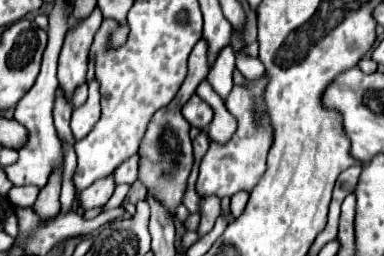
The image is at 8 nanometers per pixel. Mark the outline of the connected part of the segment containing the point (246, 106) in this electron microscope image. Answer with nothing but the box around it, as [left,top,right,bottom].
[196,77,272,197]

